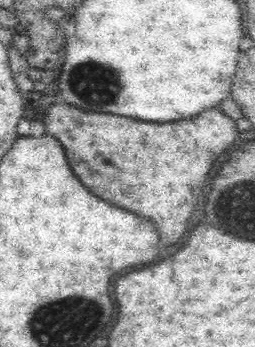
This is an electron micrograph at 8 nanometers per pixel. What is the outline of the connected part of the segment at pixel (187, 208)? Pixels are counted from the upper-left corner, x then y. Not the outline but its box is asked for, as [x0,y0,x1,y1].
[43,100,237,246]

